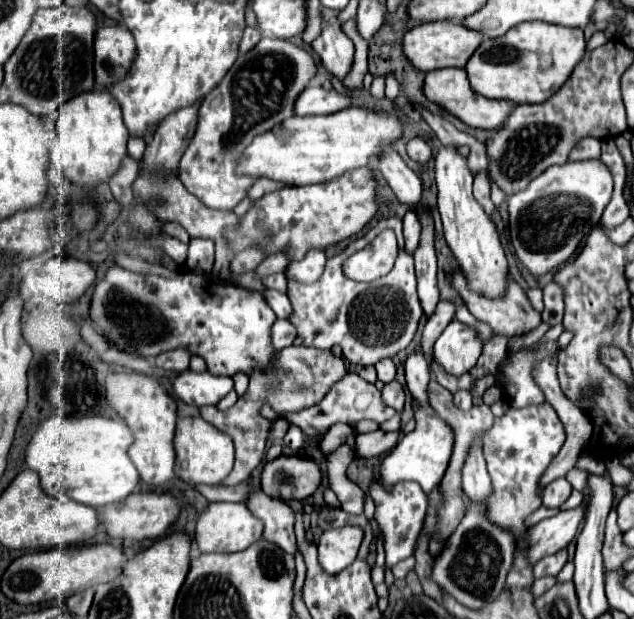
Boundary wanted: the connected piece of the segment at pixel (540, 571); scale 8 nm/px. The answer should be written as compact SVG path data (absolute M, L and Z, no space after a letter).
M561 550L557 554L551 554L551 556L545 556L541 558L535 566L533 566L533 576L535 580L537 578L543 578L543 576L557 576L561 572L561 568L565 566L567 562L567 550Z

